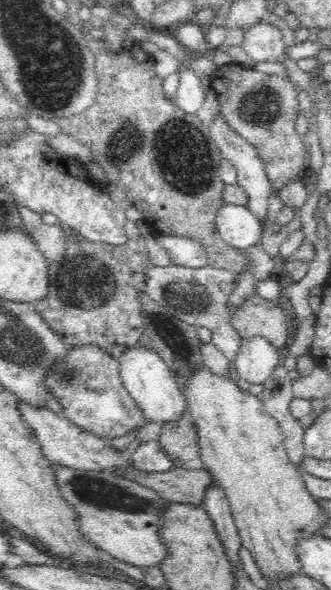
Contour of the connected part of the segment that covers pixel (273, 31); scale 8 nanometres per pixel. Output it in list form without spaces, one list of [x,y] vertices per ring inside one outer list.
[[[264,21],[248,25],[240,45],[256,64],[278,63],[287,48],[280,29]]]

